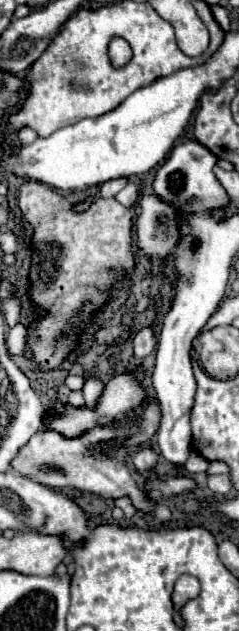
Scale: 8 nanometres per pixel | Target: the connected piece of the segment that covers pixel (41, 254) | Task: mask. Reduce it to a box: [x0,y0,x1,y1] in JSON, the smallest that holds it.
[19,182,133,370]

